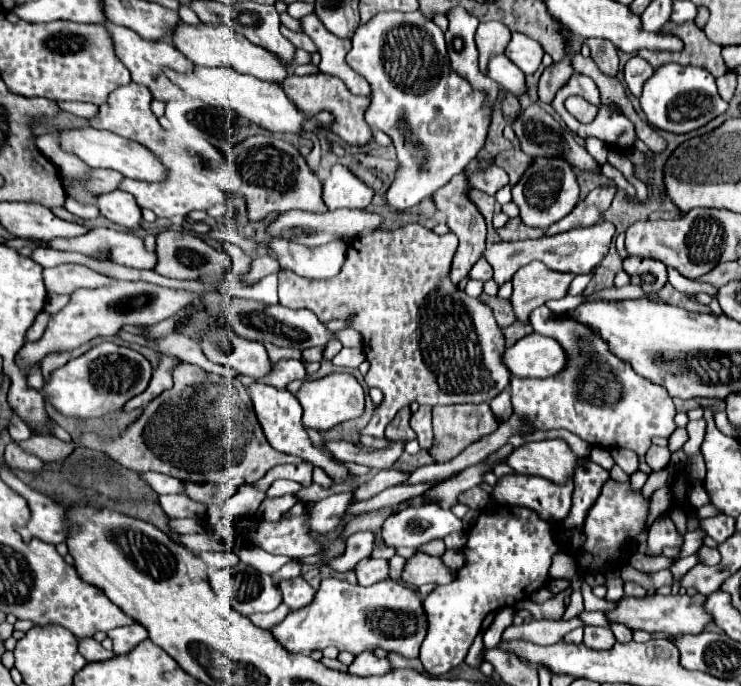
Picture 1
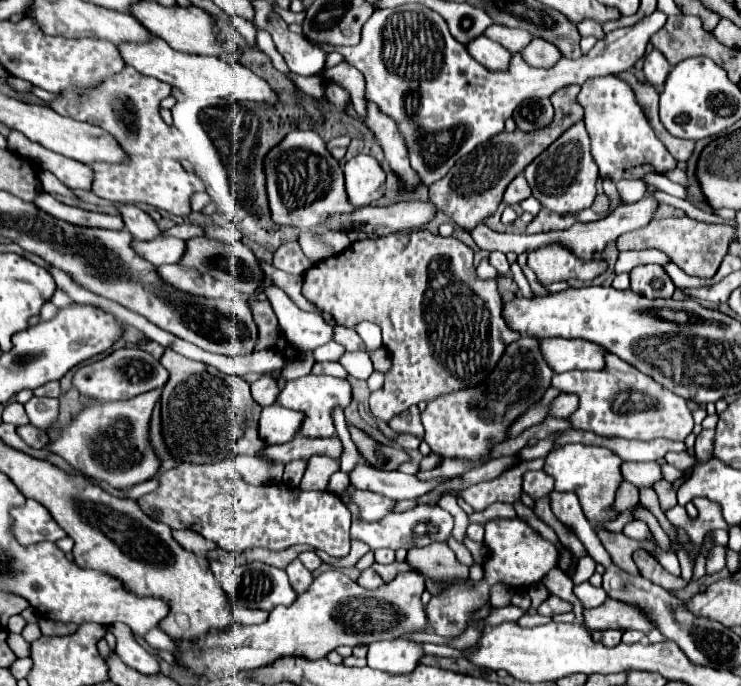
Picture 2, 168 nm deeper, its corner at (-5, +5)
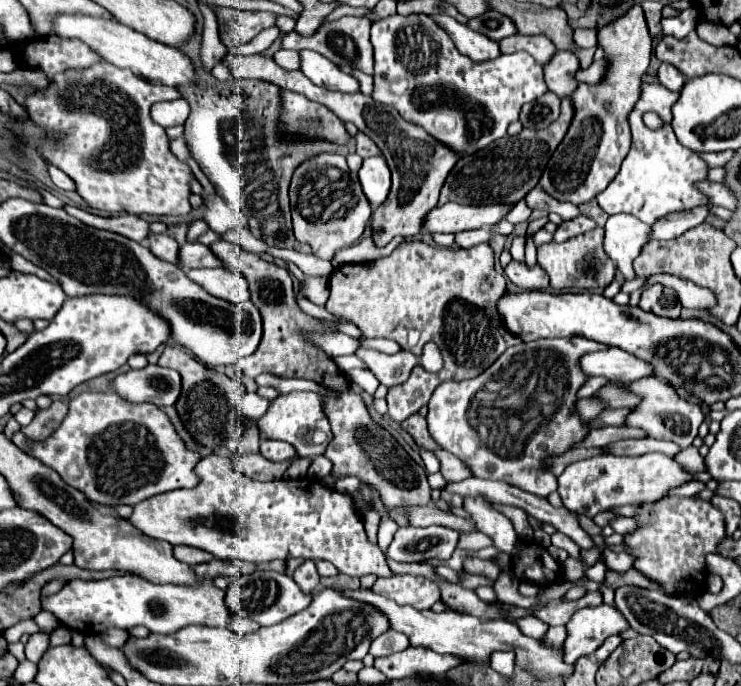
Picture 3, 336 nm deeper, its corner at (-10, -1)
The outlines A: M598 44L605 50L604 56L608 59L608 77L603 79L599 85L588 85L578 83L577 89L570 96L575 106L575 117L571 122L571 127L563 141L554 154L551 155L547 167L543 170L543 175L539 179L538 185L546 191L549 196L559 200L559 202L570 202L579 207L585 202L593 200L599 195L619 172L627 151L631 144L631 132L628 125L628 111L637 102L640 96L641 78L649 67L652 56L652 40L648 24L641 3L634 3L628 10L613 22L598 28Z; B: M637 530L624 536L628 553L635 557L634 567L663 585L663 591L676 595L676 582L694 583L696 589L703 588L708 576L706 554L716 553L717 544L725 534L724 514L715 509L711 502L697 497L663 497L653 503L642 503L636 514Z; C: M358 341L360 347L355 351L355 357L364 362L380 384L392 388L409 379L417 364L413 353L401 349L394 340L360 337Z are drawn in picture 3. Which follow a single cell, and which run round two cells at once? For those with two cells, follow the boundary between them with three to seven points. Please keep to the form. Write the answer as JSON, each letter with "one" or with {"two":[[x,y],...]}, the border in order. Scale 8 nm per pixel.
{"A":"one","B":"one","C":{"two":[[360,347],[376,348],[387,353],[395,353],[401,349]]}}

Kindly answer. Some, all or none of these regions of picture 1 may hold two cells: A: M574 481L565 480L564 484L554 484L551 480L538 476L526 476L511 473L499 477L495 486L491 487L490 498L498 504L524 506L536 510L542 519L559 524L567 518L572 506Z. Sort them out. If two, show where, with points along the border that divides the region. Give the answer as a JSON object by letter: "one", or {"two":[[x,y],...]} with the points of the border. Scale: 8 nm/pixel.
{"A":"one"}

